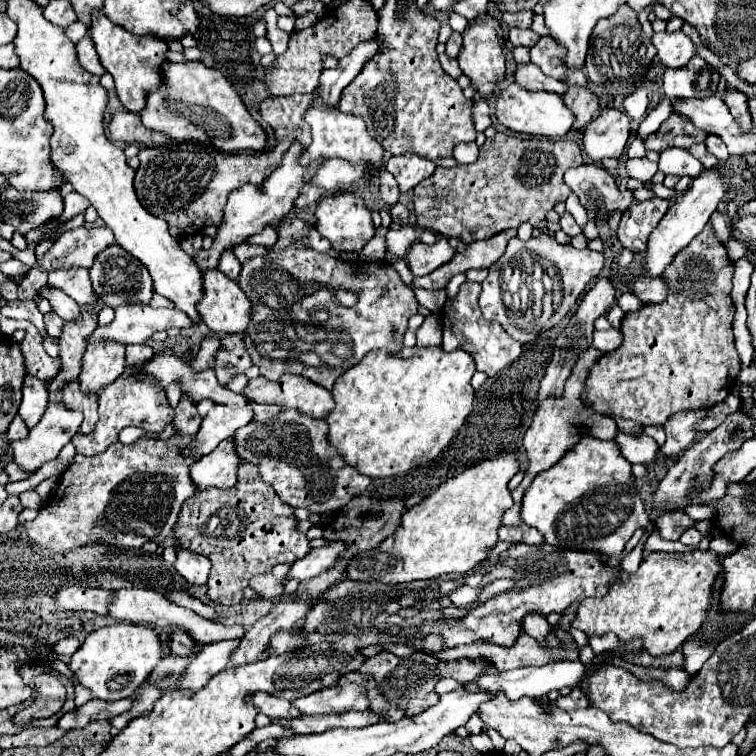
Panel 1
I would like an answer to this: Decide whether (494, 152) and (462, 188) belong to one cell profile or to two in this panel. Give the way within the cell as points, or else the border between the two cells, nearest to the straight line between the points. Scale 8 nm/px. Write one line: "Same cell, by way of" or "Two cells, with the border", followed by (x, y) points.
Same cell, by way of (466, 184)

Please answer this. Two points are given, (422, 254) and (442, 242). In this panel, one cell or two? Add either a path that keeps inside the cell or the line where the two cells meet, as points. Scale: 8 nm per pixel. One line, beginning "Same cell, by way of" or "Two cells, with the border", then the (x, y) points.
Same cell, by way of (423, 256)

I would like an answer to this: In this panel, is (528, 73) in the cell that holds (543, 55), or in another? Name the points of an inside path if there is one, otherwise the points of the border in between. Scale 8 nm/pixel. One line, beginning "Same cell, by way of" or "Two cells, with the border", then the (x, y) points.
Two cells, with the border (531, 62), (537, 65), (545, 75), (559, 79), (559, 81), (567, 81)

